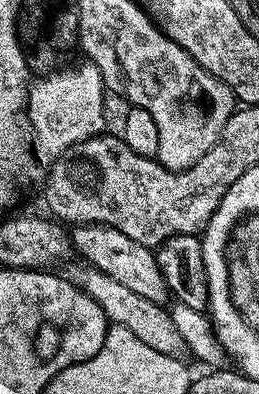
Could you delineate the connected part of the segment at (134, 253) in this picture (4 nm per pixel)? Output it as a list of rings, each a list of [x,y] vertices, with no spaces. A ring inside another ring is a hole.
[[[76,224],[70,229],[69,235],[74,255],[83,259],[80,261],[96,268],[101,274],[109,274],[113,282],[121,282],[121,286],[141,294],[141,298],[149,298],[149,302],[168,303],[167,283],[165,278],[161,278],[152,249],[146,248],[141,242],[133,242],[133,238],[121,234],[121,230],[104,224]]]

